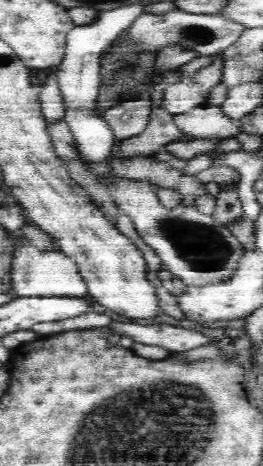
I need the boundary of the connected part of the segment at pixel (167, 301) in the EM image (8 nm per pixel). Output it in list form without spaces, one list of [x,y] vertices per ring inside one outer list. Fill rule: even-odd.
[[[161,285],[155,287],[154,290],[158,313],[156,316],[137,319],[118,313],[117,316],[113,316],[113,320],[117,320],[117,324],[138,324],[141,326],[177,324],[179,327],[195,328],[195,326],[189,326],[189,322],[181,322],[183,319],[181,309],[177,308],[177,300],[173,295],[168,294]]]

